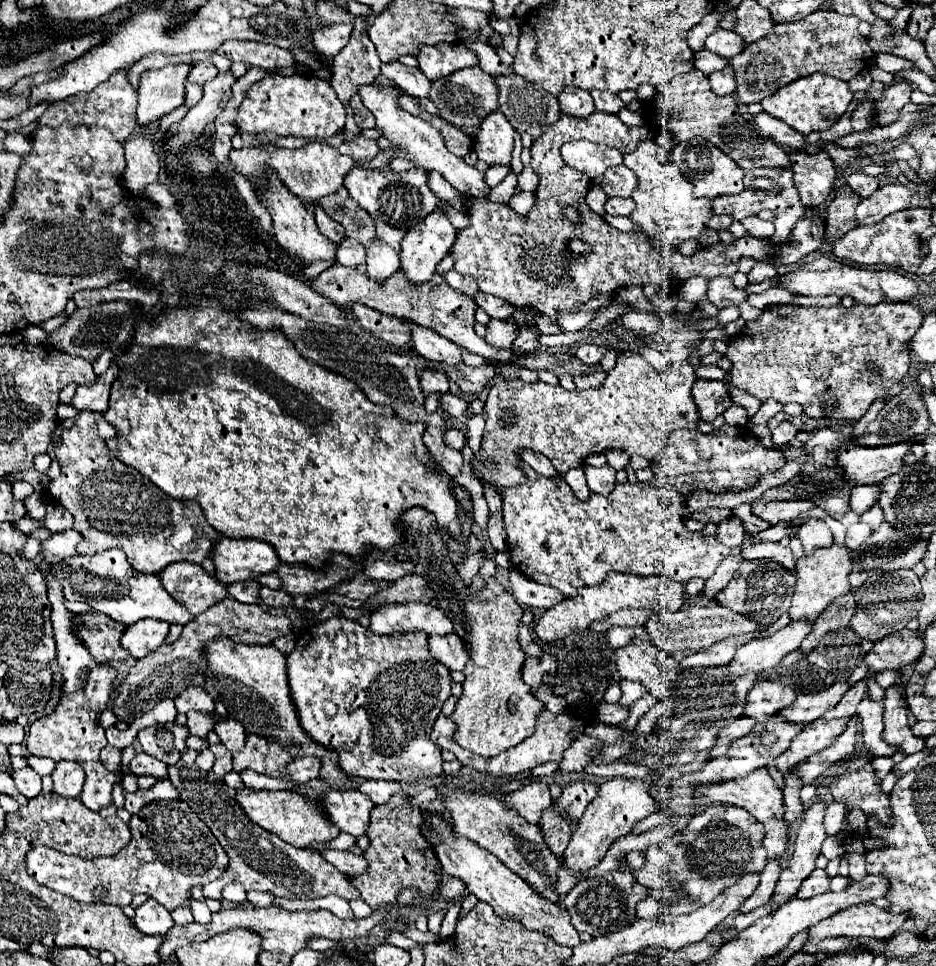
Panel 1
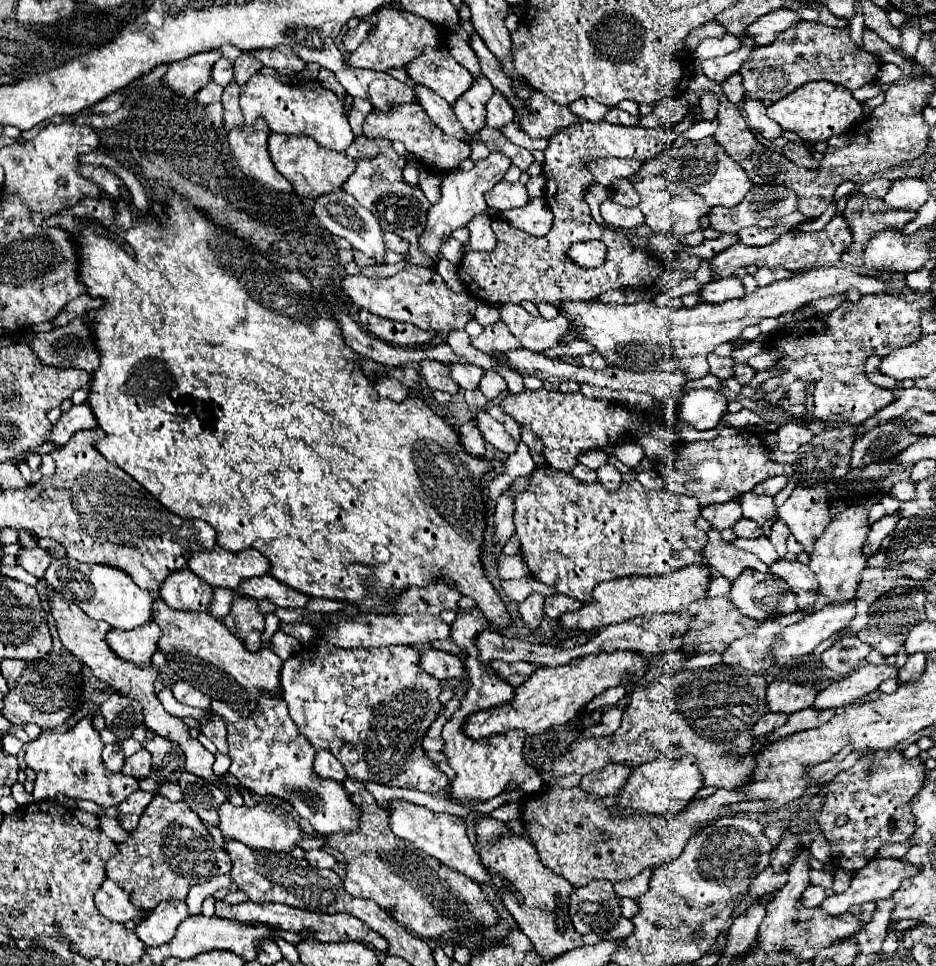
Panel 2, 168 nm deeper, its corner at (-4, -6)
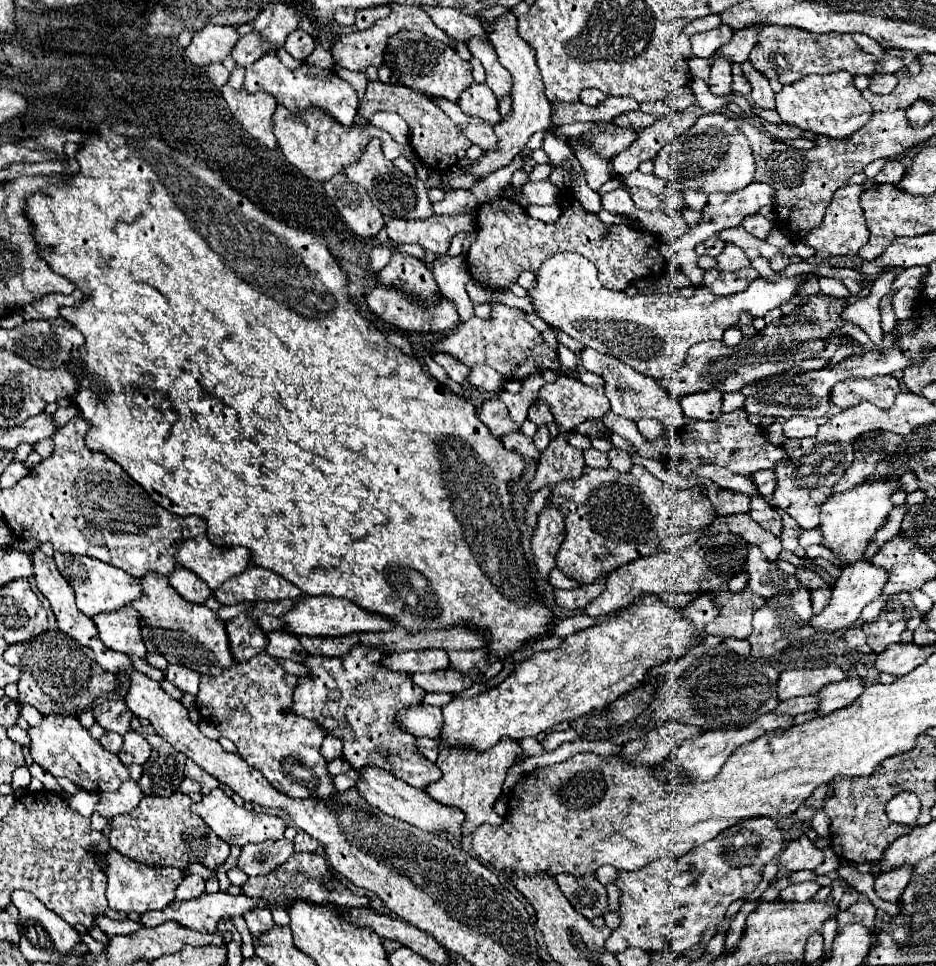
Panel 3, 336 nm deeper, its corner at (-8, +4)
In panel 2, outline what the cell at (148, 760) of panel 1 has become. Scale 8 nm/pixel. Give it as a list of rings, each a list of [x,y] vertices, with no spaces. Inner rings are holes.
[[[146,748],[138,750],[136,754],[128,756],[124,760],[124,766],[122,766],[122,774],[128,774],[128,776],[134,776],[134,778],[142,778],[144,774],[148,774],[148,770],[152,768],[152,758],[148,754]]]

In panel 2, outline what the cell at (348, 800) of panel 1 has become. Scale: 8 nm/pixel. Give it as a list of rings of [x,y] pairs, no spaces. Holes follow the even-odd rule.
[[[260,692],[258,708],[248,718],[244,718],[238,710],[226,708],[218,700],[212,700],[210,712],[226,722],[228,756],[232,758],[230,774],[236,776],[244,788],[258,796],[278,796],[288,800],[298,816],[308,820],[310,826],[320,834],[356,830],[360,810],[352,806],[340,782],[320,778],[314,772],[312,762],[316,750],[288,716],[288,708],[282,696],[272,698],[268,692]]]

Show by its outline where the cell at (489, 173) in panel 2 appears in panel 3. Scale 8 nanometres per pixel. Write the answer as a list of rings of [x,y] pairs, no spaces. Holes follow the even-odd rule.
[[[506,12],[506,14],[502,14],[502,16],[494,18],[494,20],[496,20],[496,32],[492,32],[492,36],[488,36],[488,40],[492,40],[492,46],[494,46],[494,50],[498,54],[500,64],[514,78],[514,86],[512,86],[512,92],[510,92],[512,112],[494,126],[496,138],[500,140],[500,152],[484,152],[480,158],[470,162],[470,168],[466,170],[466,174],[474,176],[476,182],[482,182],[492,172],[508,166],[516,158],[516,154],[520,154],[524,150],[528,138],[534,132],[548,128],[550,114],[552,114],[550,112],[550,102],[544,96],[544,82],[542,82],[540,70],[538,70],[538,64],[536,64],[536,52],[534,52],[534,48],[528,48],[528,44],[524,44],[524,40],[516,32],[518,18],[512,12]]]

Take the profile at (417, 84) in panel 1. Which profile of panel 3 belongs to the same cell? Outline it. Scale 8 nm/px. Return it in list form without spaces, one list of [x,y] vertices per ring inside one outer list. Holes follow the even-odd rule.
[[[460,124],[458,128],[460,128],[460,132],[464,132],[464,136],[472,144],[478,144],[484,152],[496,148],[496,136],[494,136],[492,126],[488,126],[488,124]]]

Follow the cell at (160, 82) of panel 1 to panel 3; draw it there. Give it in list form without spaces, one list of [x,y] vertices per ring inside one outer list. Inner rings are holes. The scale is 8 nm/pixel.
[[[206,26],[194,34],[190,46],[184,50],[184,56],[192,60],[192,64],[206,68],[208,64],[222,62],[232,46],[238,40],[238,32],[234,26]]]

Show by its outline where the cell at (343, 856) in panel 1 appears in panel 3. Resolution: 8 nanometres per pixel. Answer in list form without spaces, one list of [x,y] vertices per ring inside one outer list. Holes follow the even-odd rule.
[[[298,832],[296,834],[296,838],[294,838],[294,848],[296,848],[296,852],[316,852],[316,848],[318,848],[320,844],[318,844],[318,840],[314,840],[314,838],[310,838],[306,832]]]

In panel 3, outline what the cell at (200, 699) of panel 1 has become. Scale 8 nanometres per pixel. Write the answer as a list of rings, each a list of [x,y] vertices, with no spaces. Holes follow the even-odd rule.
[[[178,664],[166,668],[166,680],[172,682],[178,690],[188,692],[192,696],[196,696],[198,686],[200,686],[200,674],[186,666],[178,666]]]

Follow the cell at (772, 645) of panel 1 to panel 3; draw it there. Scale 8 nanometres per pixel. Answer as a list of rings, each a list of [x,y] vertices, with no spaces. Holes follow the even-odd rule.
[[[860,560],[852,566],[846,566],[842,568],[842,574],[840,578],[834,582],[834,588],[832,588],[832,598],[830,598],[830,604],[816,616],[812,616],[810,620],[810,626],[816,630],[816,632],[822,632],[822,634],[834,634],[836,630],[844,630],[844,628],[850,628],[862,608],[872,602],[874,598],[878,598],[884,582],[888,580],[888,574],[884,568],[878,568],[878,566],[872,566],[868,560]]]

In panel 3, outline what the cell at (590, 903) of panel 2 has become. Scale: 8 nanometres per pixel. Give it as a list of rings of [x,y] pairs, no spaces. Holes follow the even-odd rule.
[[[558,874],[556,880],[564,896],[584,918],[594,920],[608,912],[606,888],[596,880],[594,874],[582,878],[574,878],[570,874]]]

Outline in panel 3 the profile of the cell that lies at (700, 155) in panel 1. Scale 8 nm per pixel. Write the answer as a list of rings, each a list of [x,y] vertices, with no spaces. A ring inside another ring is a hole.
[[[704,114],[696,120],[696,124],[692,128],[688,128],[686,134],[674,138],[670,144],[666,144],[658,156],[654,158],[654,174],[672,182],[682,184],[684,188],[696,190],[696,192],[704,192],[704,194],[712,194],[712,192],[738,192],[742,188],[746,188],[752,180],[754,180],[754,158],[752,158],[752,150],[750,144],[746,140],[746,136],[738,130],[736,120],[728,118],[724,114]]]

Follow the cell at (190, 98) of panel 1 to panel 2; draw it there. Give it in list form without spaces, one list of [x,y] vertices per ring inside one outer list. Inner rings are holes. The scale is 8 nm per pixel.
[[[208,82],[206,86],[200,88],[200,92],[196,94],[196,100],[200,104],[212,104],[212,102],[218,102],[220,96],[222,96],[222,88],[216,82]]]

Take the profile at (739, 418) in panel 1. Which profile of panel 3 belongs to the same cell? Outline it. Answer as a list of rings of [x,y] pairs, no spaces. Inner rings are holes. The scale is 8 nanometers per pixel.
[[[730,392],[730,394],[724,394],[722,412],[732,412],[732,410],[738,410],[742,404],[744,404],[744,394],[742,394],[742,392]]]

